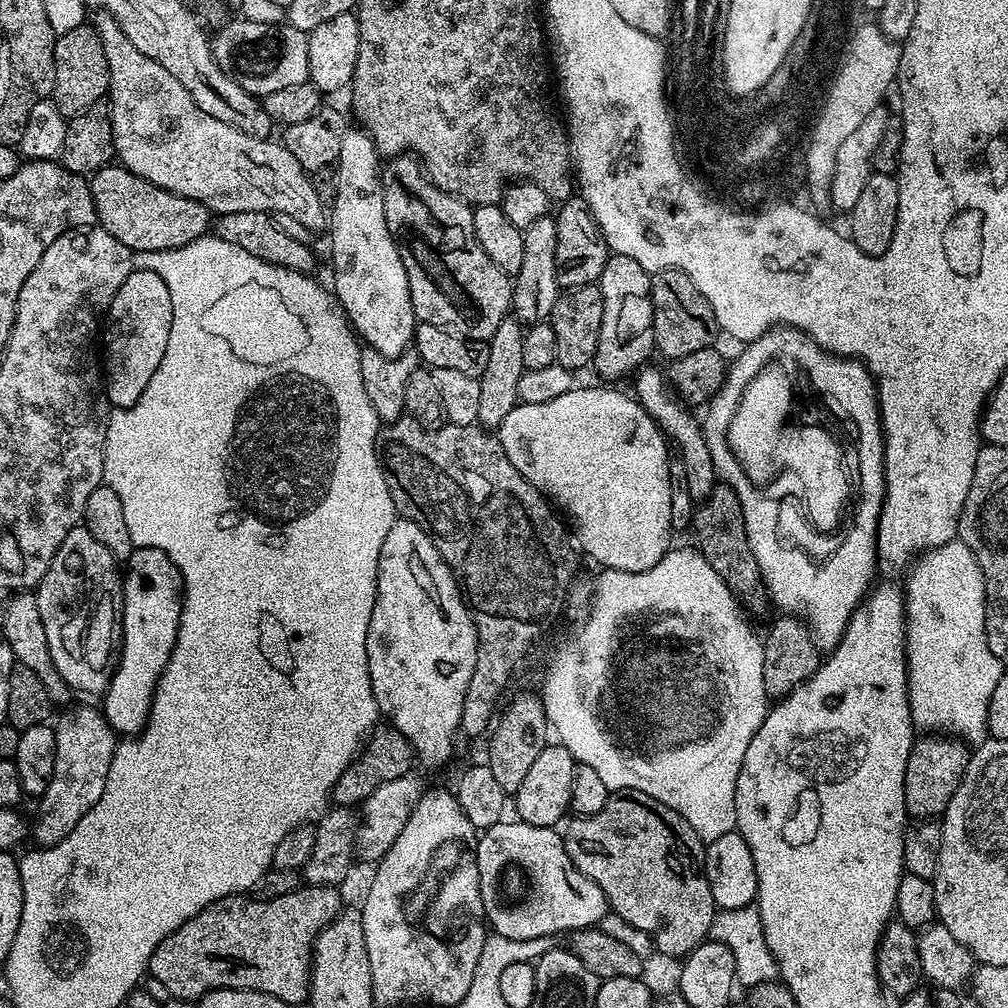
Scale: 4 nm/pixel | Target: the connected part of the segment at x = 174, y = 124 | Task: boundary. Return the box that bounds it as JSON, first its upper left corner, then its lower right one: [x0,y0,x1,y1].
[94,10,326,230]

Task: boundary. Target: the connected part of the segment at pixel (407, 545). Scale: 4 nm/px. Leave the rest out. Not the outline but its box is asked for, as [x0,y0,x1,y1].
[366,518,476,763]

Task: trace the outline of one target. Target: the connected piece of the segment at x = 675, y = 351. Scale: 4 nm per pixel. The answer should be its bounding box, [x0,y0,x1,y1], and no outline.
[652,268,718,361]

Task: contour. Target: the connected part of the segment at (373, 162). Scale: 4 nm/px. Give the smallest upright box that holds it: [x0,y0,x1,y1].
[330,127,417,356]

